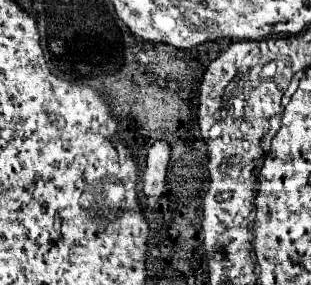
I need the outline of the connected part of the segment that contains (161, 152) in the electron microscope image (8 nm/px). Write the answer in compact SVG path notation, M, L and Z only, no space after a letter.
M156 141L146 157L146 169L144 169L144 181L142 181L142 193L146 199L154 201L160 197L164 191L164 181L166 181L166 167L170 159L170 147L166 141Z

